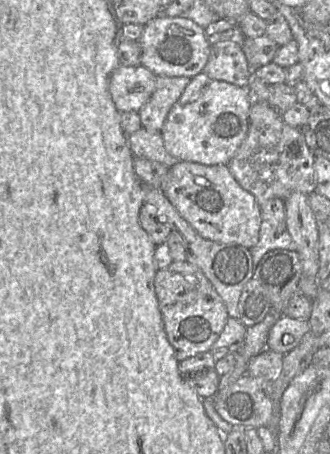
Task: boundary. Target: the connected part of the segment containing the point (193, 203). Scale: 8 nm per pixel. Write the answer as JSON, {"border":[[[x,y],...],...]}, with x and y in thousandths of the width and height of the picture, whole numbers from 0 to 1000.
{"border":[[[536,355],[509,370],[506,388],[485,416],[548,478],[618,526],[676,537],[721,537],[752,548],[779,537],[797,487],[791,456],[773,434],[724,407],[688,363],[630,366]]]}

